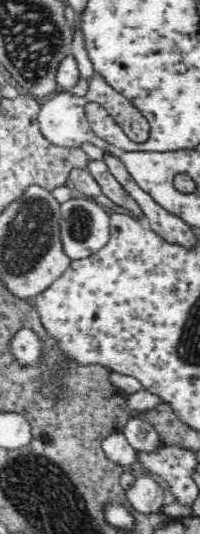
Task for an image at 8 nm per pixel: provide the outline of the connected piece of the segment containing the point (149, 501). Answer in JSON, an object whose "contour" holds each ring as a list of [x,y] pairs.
{"contour":[[[143,474],[135,479],[134,485],[125,491],[132,508],[145,517],[162,511],[164,491],[158,487],[150,474]]]}

